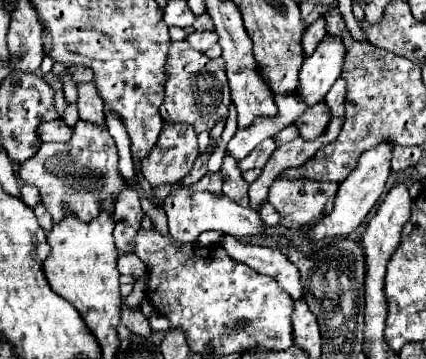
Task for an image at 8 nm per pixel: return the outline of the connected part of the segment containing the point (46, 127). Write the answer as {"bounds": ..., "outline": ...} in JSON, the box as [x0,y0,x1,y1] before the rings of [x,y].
{"bounds":[37,119,73,141],"outline":[[[55,119],[51,123],[43,123],[37,129],[41,141],[69,141],[73,135],[73,129],[67,127],[61,119]]]}

